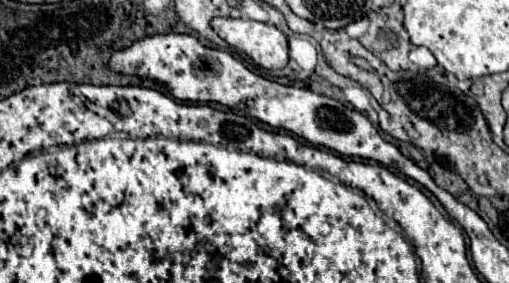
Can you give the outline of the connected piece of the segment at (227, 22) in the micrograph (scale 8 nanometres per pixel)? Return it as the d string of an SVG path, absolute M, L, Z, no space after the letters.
M214 18L212 28L222 40L248 54L266 70L278 70L288 64L288 38L272 24L242 18Z

